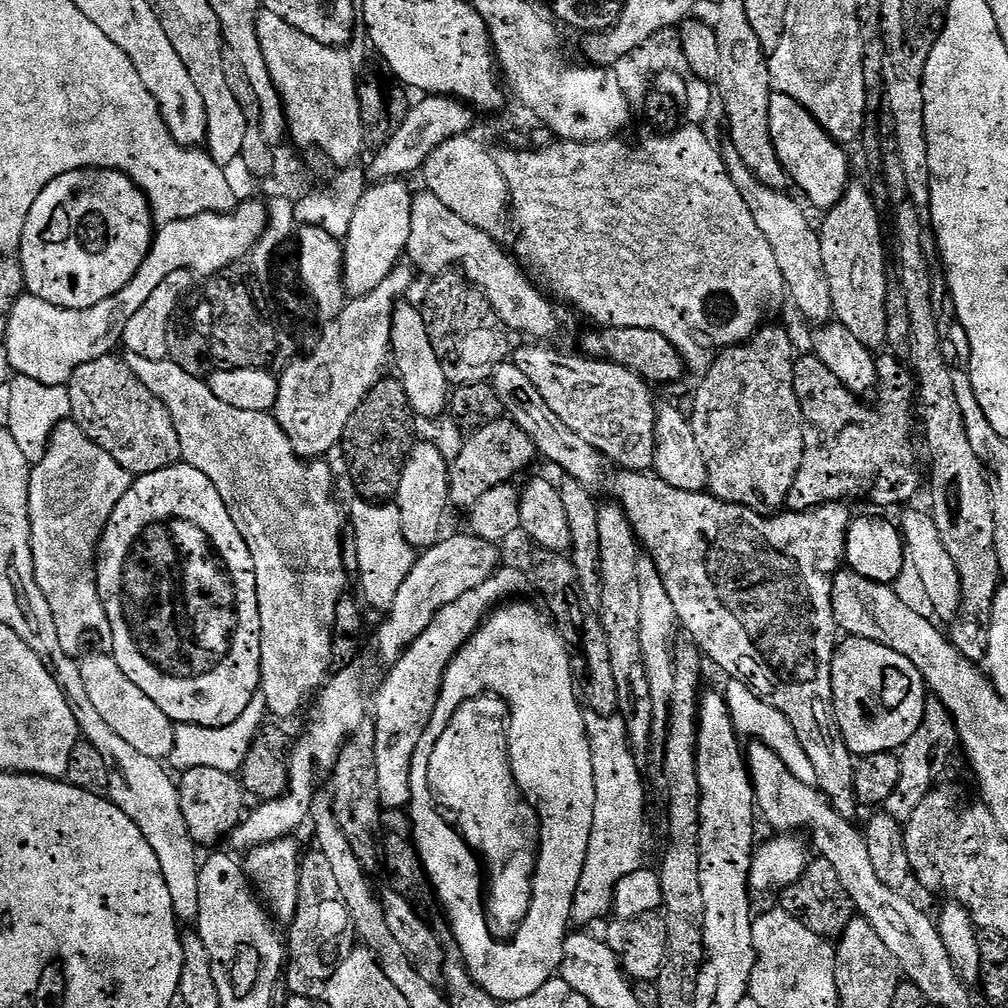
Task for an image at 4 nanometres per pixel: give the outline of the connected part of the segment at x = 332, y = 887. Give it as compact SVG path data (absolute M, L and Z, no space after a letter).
M319 850L305 851L302 856L303 863L312 869L305 871L298 878L298 910L294 914L291 924L287 925L288 940L286 936L286 984L288 980L288 992L293 996L301 996L307 1000L316 1002L328 991L330 978L334 978L334 970L338 970L340 963L348 957L348 953L354 947L354 933L350 914L346 910L346 898L342 898L342 889L334 875L334 869L326 854Z

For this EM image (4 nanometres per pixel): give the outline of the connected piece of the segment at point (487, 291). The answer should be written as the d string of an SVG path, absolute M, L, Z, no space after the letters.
M420 190L413 195L407 259L412 259L411 263L417 269L420 267L422 271L429 272L432 278L441 272L459 269L474 287L480 289L490 306L494 306L494 314L498 314L513 333L521 332L528 336L524 338L535 338L540 342L551 341L548 339L560 328L560 320L556 317L557 305L528 281L527 274L504 253L503 247L505 245L493 240L490 234L458 218L458 214L434 198L432 192Z

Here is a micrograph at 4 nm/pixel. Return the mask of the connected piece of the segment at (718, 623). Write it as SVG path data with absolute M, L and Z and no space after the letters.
M505 362L498 365L490 383L494 394L498 394L498 402L502 402L507 419L514 421L522 430L526 430L526 434L534 442L536 451L541 457L545 456L554 467L561 468L561 473L564 476L577 479L589 492L599 494L600 491L604 491L608 495L605 497L611 498L620 505L620 509L624 511L629 523L632 524L632 529L636 532L643 551L651 556L652 561L656 564L658 574L666 586L666 594L670 594L670 602L674 602L679 627L685 628L692 635L689 636L691 643L695 644L707 659L709 656L725 672L725 677L741 680L747 688L751 688L756 693L761 702L766 706L774 706L774 710L778 710L788 719L798 742L802 742L802 750L806 750L806 758L810 758L810 762L814 766L815 787L819 788L822 795L832 803L834 810L838 810L838 814L842 814L842 818L855 821L857 819L856 808L858 809L856 787L854 786L857 761L854 759L852 751L846 746L840 727L836 724L836 705L832 702L832 655L836 653L838 647L838 629L832 613L832 577L841 571L848 527L851 526L854 519L854 512L847 508L849 505L844 502L831 503L810 509L808 512L784 510L779 514L767 516L765 513L755 512L737 504L722 502L717 496L713 496L707 491L687 493L686 490L676 490L655 474L617 470L610 466L607 458L600 455L598 449L590 446L590 442L586 442L586 438L574 434L574 430L570 430L570 426L566 426L566 422L562 422L562 418L558 418L558 414L554 414L554 410L550 410L550 406L546 406L546 398L542 398L542 394L538 394L538 386L534 386L534 382L530 382L530 378L526 378L526 374L522 374L522 370L518 370L516 364Z

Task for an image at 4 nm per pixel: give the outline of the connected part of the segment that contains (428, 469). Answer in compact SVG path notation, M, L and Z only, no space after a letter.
M413 443L404 463L400 485L394 497L400 509L400 525L406 542L417 550L432 548L441 539L440 527L444 524L444 511L450 508L448 497L448 472L450 460L440 453L436 444Z

